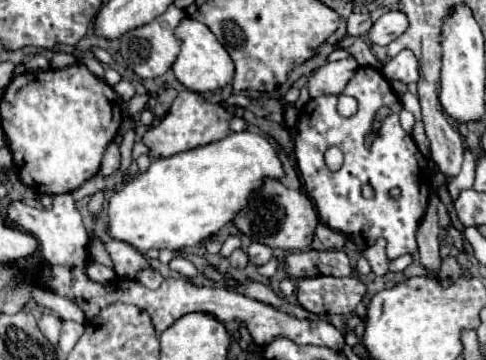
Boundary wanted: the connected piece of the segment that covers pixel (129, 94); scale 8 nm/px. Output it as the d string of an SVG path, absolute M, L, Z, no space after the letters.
M120 81L120 83L116 83L116 85L114 85L114 91L120 95L122 101L132 99L134 93L136 93L136 89L134 89L134 85L132 85L130 81Z

